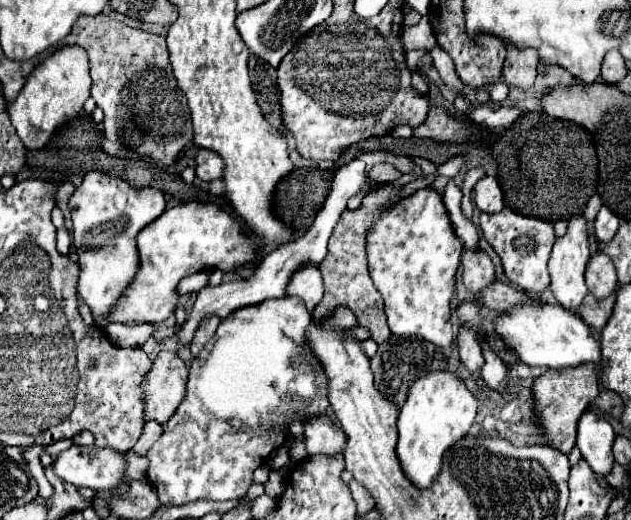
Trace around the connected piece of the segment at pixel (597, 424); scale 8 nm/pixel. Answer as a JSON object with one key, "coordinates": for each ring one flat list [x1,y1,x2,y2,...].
{"coordinates":[[585,410,577,424,577,448,587,464,597,474,607,474,613,464,613,428,607,420,597,416,593,410]]}

